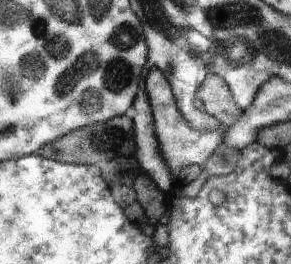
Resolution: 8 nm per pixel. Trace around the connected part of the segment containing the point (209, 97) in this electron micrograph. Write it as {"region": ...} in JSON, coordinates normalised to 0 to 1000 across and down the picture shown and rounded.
{"region":[[[735,277],[704,288],[674,367],[698,386],[701,420],[773,481],[794,481],[801,451],[821,447],[832,428],[832,417],[808,402],[777,314]]]}

